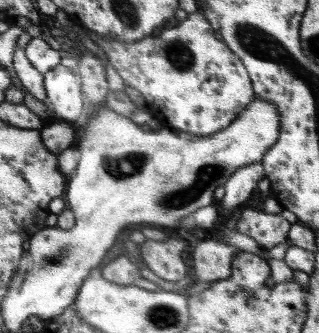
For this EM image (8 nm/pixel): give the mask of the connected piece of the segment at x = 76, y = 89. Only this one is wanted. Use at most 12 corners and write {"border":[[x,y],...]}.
{"border":[[77,70],[45,74],[54,117],[79,125],[88,101]]}

